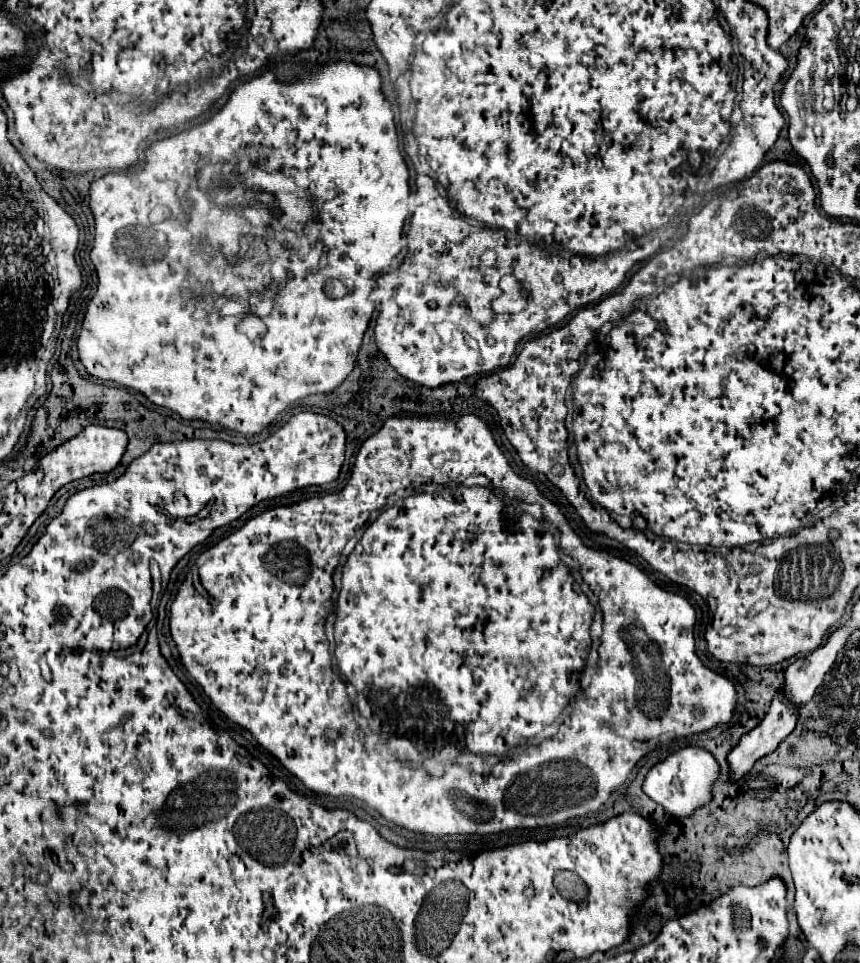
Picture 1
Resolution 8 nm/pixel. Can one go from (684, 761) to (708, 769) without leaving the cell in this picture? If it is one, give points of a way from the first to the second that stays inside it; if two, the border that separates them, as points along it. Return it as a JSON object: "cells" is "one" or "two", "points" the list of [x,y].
{"cells":"one","points":[[695,769]]}

